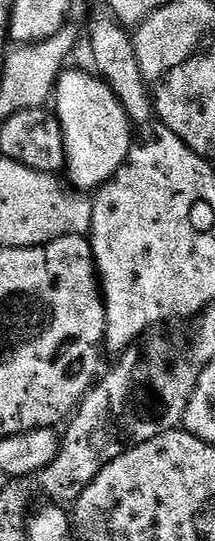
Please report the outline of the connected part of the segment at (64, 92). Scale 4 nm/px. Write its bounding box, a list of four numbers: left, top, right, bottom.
[54,72,134,191]

